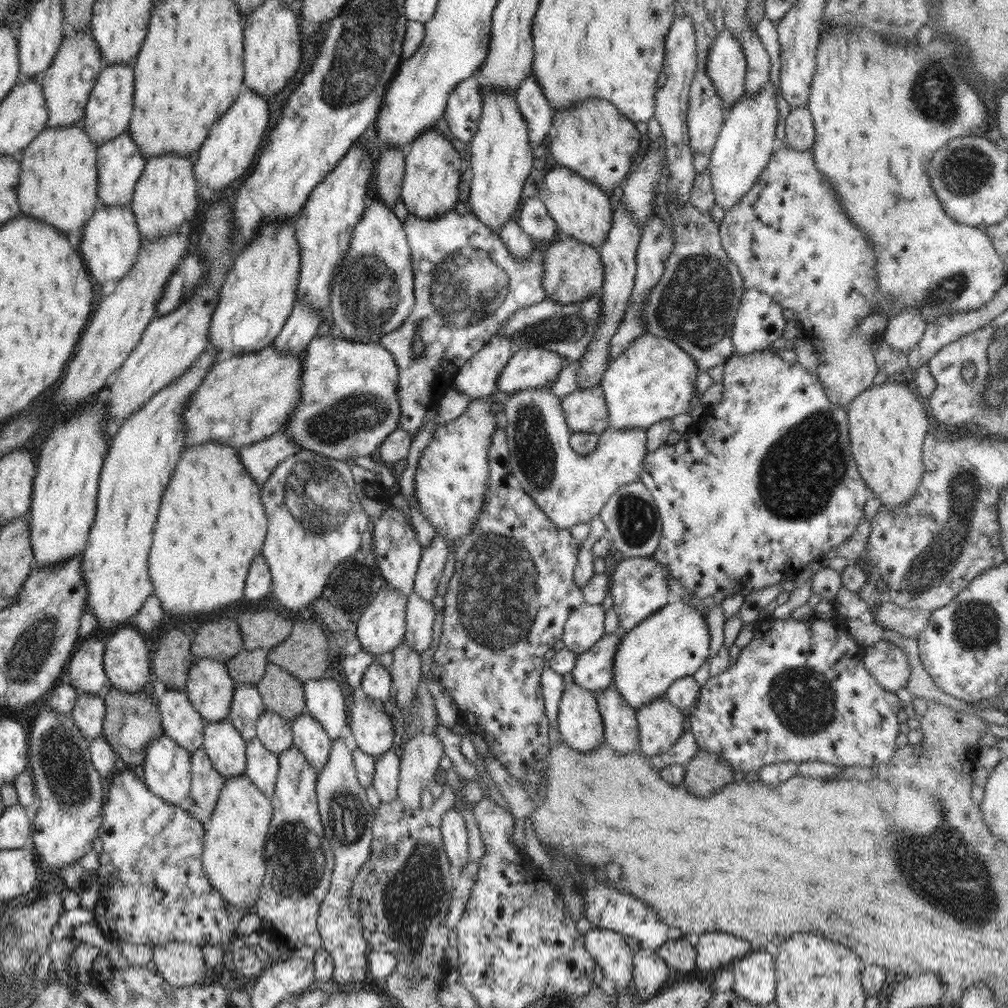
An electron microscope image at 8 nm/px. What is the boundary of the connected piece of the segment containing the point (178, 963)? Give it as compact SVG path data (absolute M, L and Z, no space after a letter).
M169 942L166 946L153 947L153 969L172 986L190 986L205 979L206 962L201 947L190 942Z

